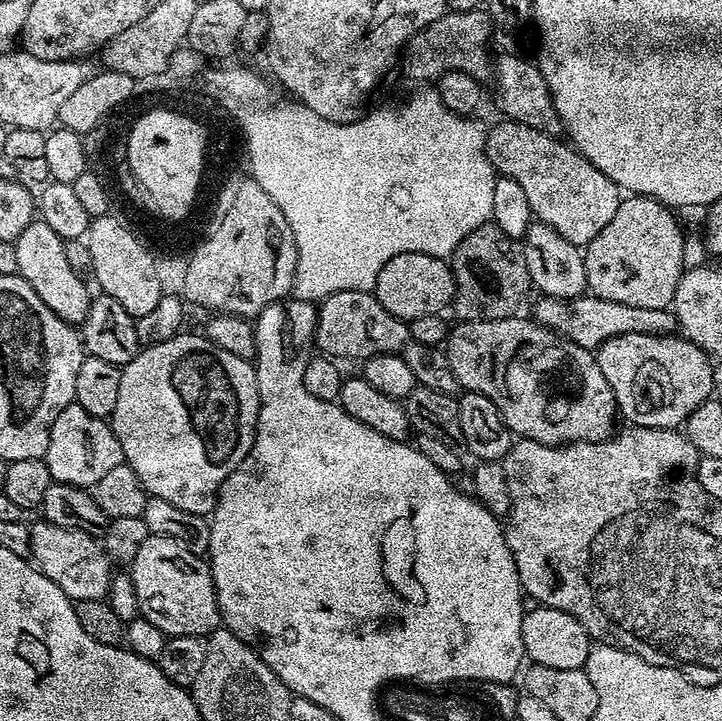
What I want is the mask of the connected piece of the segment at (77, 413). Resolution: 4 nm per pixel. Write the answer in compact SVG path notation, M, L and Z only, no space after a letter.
M74 402L66 406L66 410L58 414L58 418L54 418L50 442L42 459L55 483L87 489L97 484L109 470L114 470L114 466L124 463L122 446L118 446L118 438L111 423L105 417L86 414L86 410L82 410L82 406Z

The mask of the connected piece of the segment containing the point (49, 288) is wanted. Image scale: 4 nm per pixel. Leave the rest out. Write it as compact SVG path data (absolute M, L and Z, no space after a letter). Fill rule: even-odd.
M36 218L30 226L26 226L26 230L22 230L22 234L18 234L14 243L18 250L18 274L32 287L34 294L38 294L38 298L42 298L42 302L58 314L58 318L73 326L83 325L90 295L84 285L85 277L74 271L70 262L66 262L64 241L60 236L54 234L44 220Z

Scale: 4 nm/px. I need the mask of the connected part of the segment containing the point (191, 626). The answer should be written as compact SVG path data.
M149 534L130 565L140 616L158 626L164 636L203 636L221 627L220 607L212 571L204 556L194 554L174 538Z

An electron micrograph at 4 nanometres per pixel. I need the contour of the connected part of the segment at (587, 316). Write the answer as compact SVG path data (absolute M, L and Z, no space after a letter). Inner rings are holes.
M591 294L576 296L573 300L559 300L553 296L544 296L536 304L534 313L536 323L564 336L583 348L593 350L610 338L622 334L672 334L677 331L678 323L668 308L647 308L646 306L626 306L623 302L610 302Z

